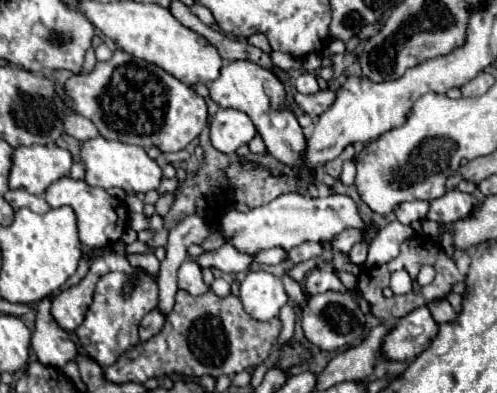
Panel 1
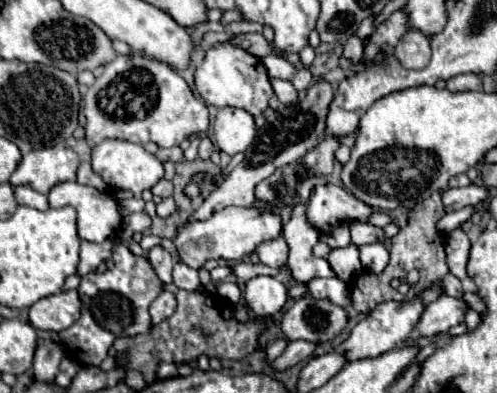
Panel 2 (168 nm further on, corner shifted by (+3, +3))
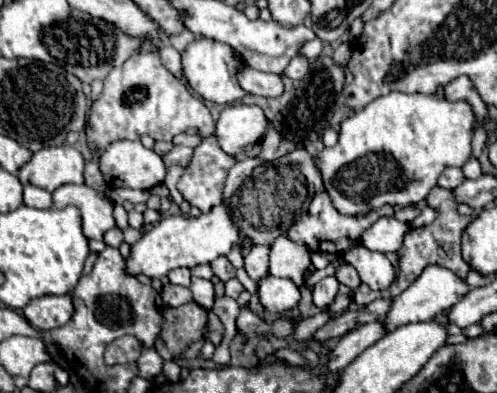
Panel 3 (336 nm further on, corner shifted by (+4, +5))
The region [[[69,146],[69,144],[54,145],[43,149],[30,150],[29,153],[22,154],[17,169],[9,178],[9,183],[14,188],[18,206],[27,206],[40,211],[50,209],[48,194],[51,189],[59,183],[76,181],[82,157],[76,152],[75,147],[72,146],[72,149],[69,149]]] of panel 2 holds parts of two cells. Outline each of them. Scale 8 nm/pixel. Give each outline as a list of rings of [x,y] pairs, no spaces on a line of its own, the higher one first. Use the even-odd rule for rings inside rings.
[[[54,145],[43,149],[30,150],[22,154],[21,161],[9,178],[13,188],[19,185],[29,185],[43,195],[48,195],[51,189],[66,181],[76,181],[81,155],[75,147]]]
[[[29,185],[15,187],[14,193],[18,206],[27,206],[40,211],[50,209],[48,195],[35,191]]]

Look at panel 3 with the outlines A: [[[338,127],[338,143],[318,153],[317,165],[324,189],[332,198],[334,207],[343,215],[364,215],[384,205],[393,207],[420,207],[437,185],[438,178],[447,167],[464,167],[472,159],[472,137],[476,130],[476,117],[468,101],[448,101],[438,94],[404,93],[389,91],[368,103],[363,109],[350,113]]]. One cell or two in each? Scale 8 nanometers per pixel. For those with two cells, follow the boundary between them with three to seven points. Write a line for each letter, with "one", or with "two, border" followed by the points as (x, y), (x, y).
A: one

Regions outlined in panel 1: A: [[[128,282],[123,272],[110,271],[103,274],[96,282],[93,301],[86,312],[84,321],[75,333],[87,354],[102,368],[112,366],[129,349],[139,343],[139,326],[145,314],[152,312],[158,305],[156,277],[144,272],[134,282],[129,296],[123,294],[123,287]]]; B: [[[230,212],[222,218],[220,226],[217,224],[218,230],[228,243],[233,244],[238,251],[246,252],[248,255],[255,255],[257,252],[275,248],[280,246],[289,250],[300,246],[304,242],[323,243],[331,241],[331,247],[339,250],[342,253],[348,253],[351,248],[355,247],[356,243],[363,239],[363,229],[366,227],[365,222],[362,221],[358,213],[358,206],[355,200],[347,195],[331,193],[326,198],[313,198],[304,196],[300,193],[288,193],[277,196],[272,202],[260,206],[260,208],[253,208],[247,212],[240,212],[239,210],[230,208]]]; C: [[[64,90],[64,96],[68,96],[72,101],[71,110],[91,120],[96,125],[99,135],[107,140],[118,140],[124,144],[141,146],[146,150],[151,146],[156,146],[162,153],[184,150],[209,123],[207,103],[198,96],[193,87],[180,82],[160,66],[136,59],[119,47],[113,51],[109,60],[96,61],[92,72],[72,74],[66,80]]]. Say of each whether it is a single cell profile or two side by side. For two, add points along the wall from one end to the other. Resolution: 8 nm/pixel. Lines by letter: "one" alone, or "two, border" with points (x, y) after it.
A: one
B: two, border (361, 230), (359, 228), (347, 227), (330, 240)
C: one

